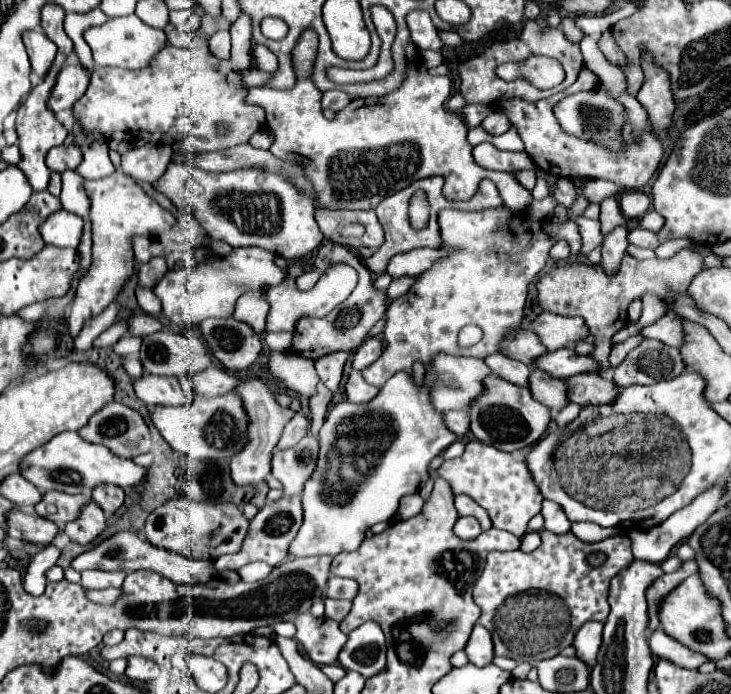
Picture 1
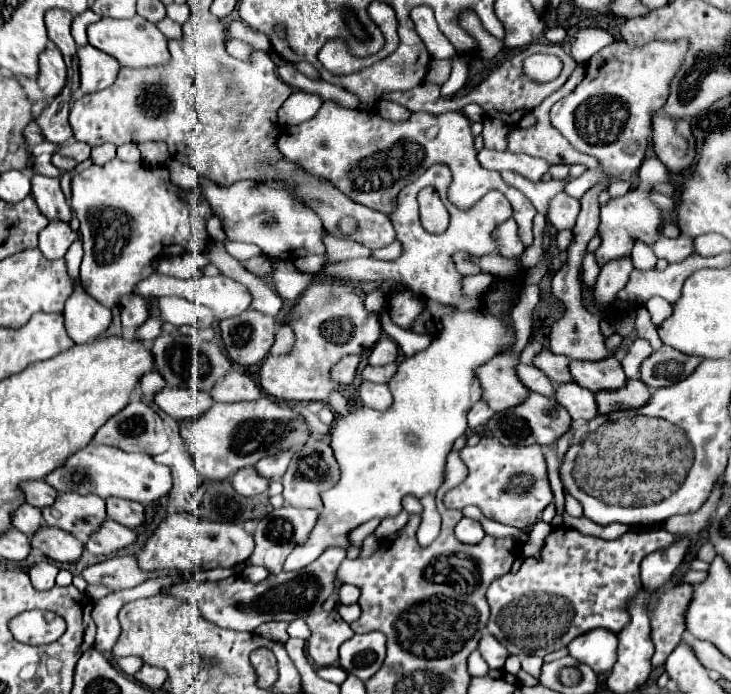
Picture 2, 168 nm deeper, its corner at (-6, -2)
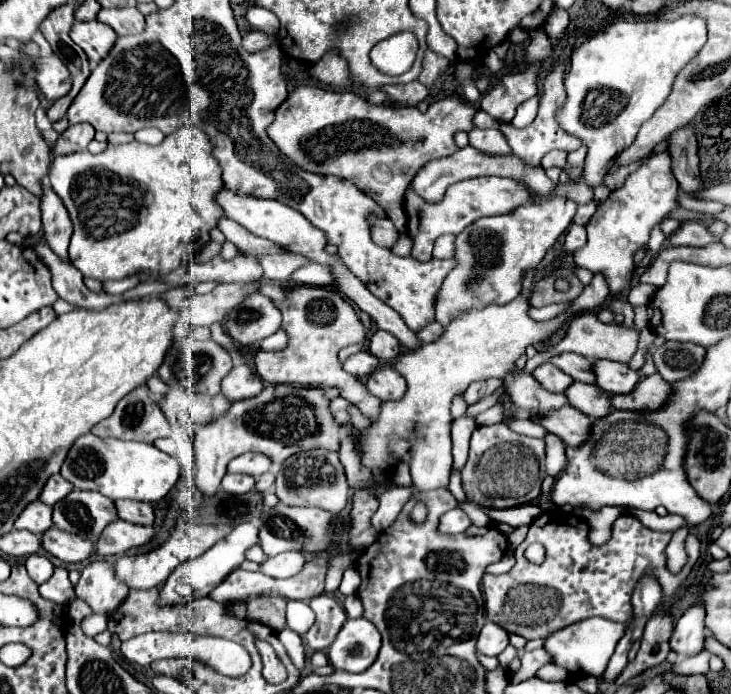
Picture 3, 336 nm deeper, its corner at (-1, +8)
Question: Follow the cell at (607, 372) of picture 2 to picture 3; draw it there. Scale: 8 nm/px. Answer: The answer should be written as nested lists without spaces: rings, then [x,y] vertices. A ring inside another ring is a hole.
[[[595,361],[595,375],[597,385],[613,395],[631,393],[641,381],[641,375],[635,369],[617,361]]]

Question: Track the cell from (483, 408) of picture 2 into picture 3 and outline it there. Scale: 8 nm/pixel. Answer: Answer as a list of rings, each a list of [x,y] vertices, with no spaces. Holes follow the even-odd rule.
[[[497,377],[487,379],[487,381],[475,381],[475,383],[471,383],[471,385],[467,387],[467,391],[465,391],[465,401],[467,401],[469,405],[473,405],[473,403],[477,403],[479,399],[491,395],[491,393],[493,393],[497,387],[501,387],[501,385],[503,385],[503,379],[497,379]]]

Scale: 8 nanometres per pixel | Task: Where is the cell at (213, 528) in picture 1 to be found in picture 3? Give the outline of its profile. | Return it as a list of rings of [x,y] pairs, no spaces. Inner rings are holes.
[[[191,523],[177,525],[171,531],[171,537],[167,539],[167,543],[163,543],[161,547],[149,551],[147,555],[117,559],[117,563],[113,567],[115,577],[123,585],[127,585],[129,589],[153,589],[157,585],[163,585],[167,581],[167,577],[173,573],[173,569],[177,569],[183,561],[189,561],[189,559],[205,553],[211,545],[221,541],[229,531],[231,531],[229,525],[191,525]]]

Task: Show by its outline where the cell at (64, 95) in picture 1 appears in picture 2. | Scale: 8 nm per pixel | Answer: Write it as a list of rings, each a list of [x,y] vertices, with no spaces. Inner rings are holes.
[[[92,45],[78,47],[80,59],[80,91],[96,93],[114,83],[120,65],[116,59],[94,49]]]

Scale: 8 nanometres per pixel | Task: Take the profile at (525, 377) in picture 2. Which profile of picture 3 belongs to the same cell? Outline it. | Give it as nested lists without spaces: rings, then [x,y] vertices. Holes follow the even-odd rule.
[[[543,363],[533,371],[533,377],[549,391],[553,393],[565,393],[565,389],[573,383],[573,379],[569,375],[565,375],[559,367],[551,365],[551,363]]]

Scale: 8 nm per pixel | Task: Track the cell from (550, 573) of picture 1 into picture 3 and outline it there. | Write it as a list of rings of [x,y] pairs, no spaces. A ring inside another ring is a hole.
[[[553,509],[539,515],[529,525],[527,539],[515,551],[517,563],[513,569],[505,575],[483,575],[481,585],[485,593],[487,619],[525,639],[545,639],[557,629],[589,617],[629,623],[633,617],[631,593],[641,577],[651,575],[659,579],[663,589],[659,605],[665,605],[683,587],[693,565],[701,557],[701,541],[689,533],[689,561],[679,575],[669,573],[665,567],[665,547],[671,539],[671,533],[651,531],[631,513],[621,513],[615,519],[613,537],[601,547],[591,545],[587,533],[587,523],[563,509]],[[531,543],[541,543],[545,547],[545,561],[541,565],[525,559],[525,549]]]

